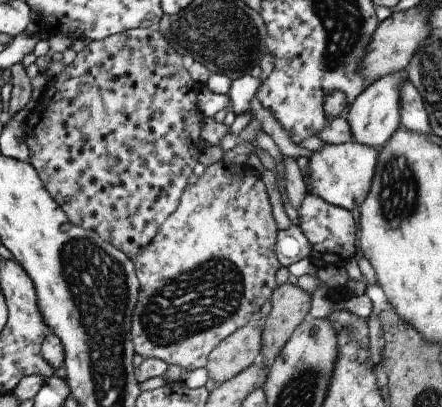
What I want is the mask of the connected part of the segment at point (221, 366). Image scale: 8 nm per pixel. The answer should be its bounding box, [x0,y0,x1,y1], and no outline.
[204,322,261,385]

